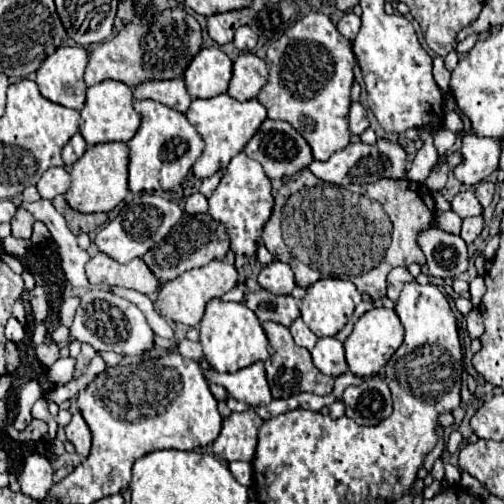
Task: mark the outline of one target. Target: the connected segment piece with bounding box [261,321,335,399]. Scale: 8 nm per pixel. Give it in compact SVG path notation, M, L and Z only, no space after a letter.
M265 321L261 323L263 325L263 331L271 343L271 347L275 349L275 353L265 361L265 371L267 371L267 379L269 379L269 385L271 385L271 393L275 399L285 399L285 397L291 397L291 393L303 393L303 391L309 391L309 393L315 393L315 395L327 395L331 393L333 389L333 381L335 377L331 375L323 375L311 361L311 355L307 349L295 345L289 329L285 325L279 325L279 323L273 323L273 321Z

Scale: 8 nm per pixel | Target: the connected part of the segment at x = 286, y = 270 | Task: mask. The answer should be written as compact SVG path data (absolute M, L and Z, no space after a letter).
M273 261L271 265L263 267L257 277L257 283L273 295L289 295L295 289L293 271L287 263L281 261Z

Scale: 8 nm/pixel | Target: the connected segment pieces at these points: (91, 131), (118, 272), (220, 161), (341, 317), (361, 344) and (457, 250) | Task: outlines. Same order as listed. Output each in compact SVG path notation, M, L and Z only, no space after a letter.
M101 81L99 85L93 85L87 89L87 101L81 109L81 135L89 145L97 143L109 143L109 141L123 141L129 143L133 135L139 129L141 117L133 109L133 89L121 81Z
M97 253L87 263L87 277L91 285L119 285L147 295L155 293L161 285L143 259L133 259L131 263L121 265L105 253Z
M221 93L211 99L193 99L187 111L187 119L205 141L203 155L193 165L193 173L199 179L207 179L215 175L219 169L223 169L231 161L231 157L235 157L247 145L247 141L255 135L259 125L267 119L267 109L257 99L241 103L229 97L227 93Z
M319 279L307 289L301 317L317 337L333 337L353 315L361 293L345 279Z
M373 307L371 311L367 311L359 317L353 333L345 339L345 355L347 355L349 371L355 373L357 377L365 377L365 379L381 373L381 369L391 359L391 355L399 349L401 343L403 343L403 325L401 325L397 313L391 309Z
M435 227L419 235L419 247L427 257L427 267L431 277L455 279L469 267L467 245L461 237L443 233Z

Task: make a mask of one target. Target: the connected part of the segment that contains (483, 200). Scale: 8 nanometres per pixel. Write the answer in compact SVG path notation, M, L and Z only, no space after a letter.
M483 181L483 183L479 183L479 185L475 187L475 193L477 193L479 203L481 203L483 207L489 207L489 203L491 203L491 199L493 199L493 193L495 193L495 183Z

